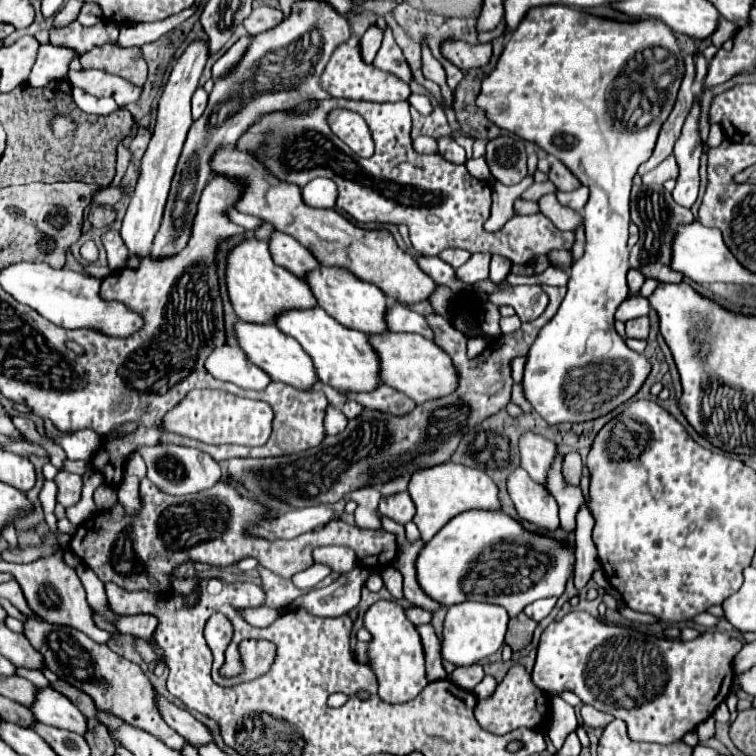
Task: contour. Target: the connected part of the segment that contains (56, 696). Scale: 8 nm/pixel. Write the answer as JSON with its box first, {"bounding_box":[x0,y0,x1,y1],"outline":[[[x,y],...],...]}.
{"bounding_box":[32,687,86,735],"outline":[[[52,687],[48,689],[38,689],[36,701],[32,705],[32,713],[36,715],[38,721],[46,725],[54,725],[58,729],[70,729],[74,733],[86,735],[86,717],[58,691]]]}

